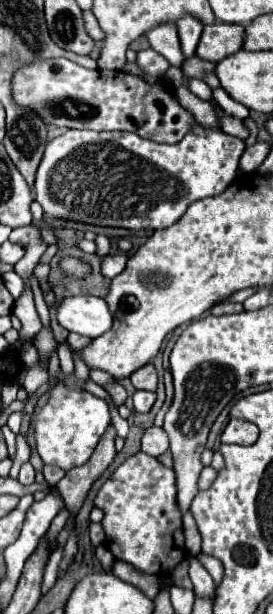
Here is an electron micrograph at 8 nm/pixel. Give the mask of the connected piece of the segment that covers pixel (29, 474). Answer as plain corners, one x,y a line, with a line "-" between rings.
25,462
23,466
21,466
21,472
19,472
19,478
17,478
23,486
29,486
29,484
33,484
35,482
35,470
33,470
33,466
31,466
31,462

